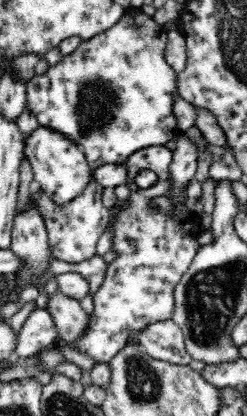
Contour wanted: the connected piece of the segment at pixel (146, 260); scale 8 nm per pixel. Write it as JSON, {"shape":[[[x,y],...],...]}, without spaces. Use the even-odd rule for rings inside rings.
{"shape":[[[154,145],[136,151],[125,163],[130,195],[119,203],[122,208],[111,226],[111,249],[115,251],[115,258],[108,263],[104,281],[92,296],[95,306],[87,331],[71,346],[95,362],[108,364],[137,333],[149,325],[172,319],[175,287],[201,247],[197,242],[203,233],[200,216],[190,216],[185,203],[173,205],[172,216],[149,204],[153,197],[169,198],[171,162],[172,150]],[[141,169],[155,171],[157,183],[146,189],[137,186],[135,176]]]}

